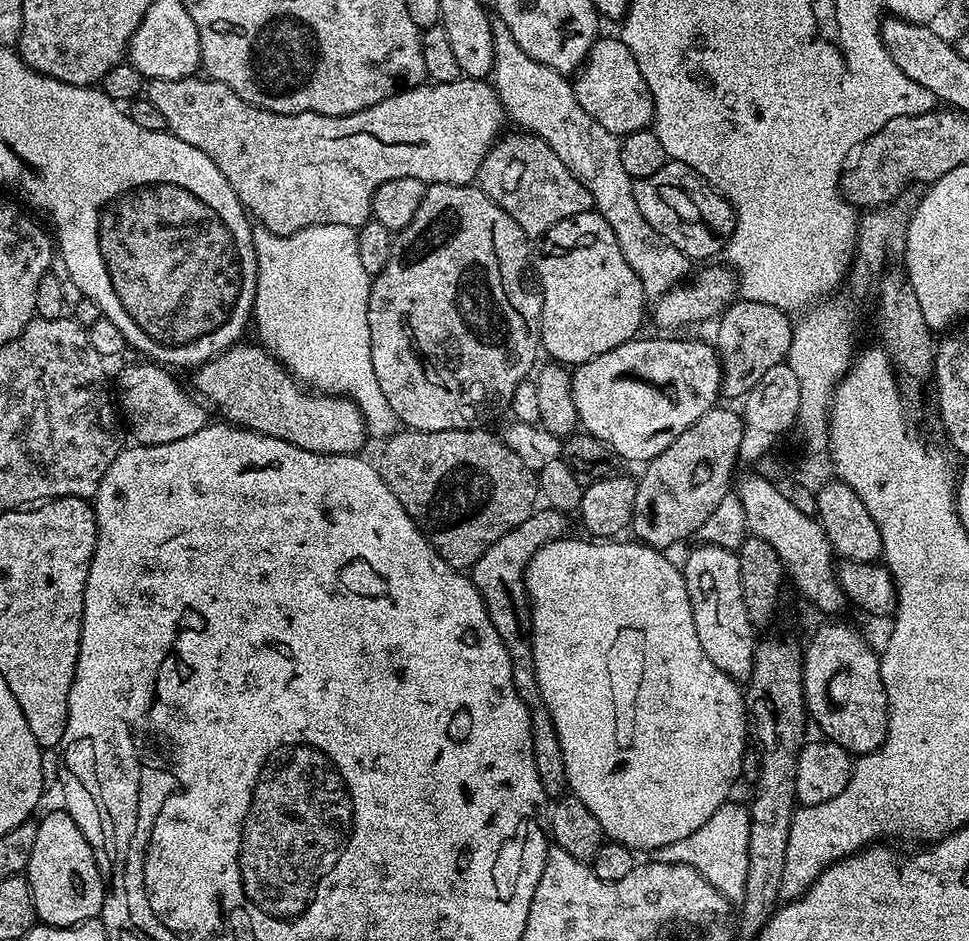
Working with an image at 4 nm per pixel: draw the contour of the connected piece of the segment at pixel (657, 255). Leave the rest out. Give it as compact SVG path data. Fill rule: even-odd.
M493 19L494 34L494 66L490 83L495 88L502 102L507 119L523 131L535 133L544 139L562 158L564 165L590 190L592 207L614 230L614 238L618 238L618 246L622 250L622 258L630 262L630 270L638 274L644 287L644 295L648 298L665 296L676 284L681 283L689 275L690 261L678 246L666 242L646 218L642 218L642 210L638 210L638 202L634 202L632 176L626 174L626 166L622 166L620 140L606 130L606 126L594 122L576 97L573 81L565 73L554 70L542 62L534 62L518 42L514 42L514 34L510 34L510 26L500 19Z

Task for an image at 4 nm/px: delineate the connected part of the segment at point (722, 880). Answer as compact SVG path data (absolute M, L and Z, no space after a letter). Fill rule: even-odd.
M729 802L723 804L718 810L714 810L714 814L710 814L710 819L698 830L694 830L694 834L690 834L687 838L682 838L665 848L655 849L654 859L663 864L685 864L690 866L698 874L702 874L702 878L706 878L706 882L710 882L710 886L714 886L714 890L718 890L718 894L722 894L725 900L739 902L744 898L744 875L748 869L749 846L750 822L746 818L745 805Z

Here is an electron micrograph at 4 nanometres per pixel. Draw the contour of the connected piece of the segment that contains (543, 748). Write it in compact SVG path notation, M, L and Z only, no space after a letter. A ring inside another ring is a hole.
M547 506L533 511L514 530L507 532L478 562L470 569L470 579L478 594L484 599L486 610L490 614L490 622L494 622L494 630L498 630L498 638L506 646L510 654L510 666L514 678L514 690L518 698L528 707L532 719L532 737L534 738L534 762L538 766L538 778L542 778L542 790L545 797L559 798L565 795L568 779L566 778L566 762L562 762L562 746L558 746L558 734L554 730L554 722L546 710L544 700L538 690L538 678L534 674L534 654L529 643L532 631L532 609L528 602L528 592L524 588L524 571L528 569L530 558L548 543L565 535L565 513Z

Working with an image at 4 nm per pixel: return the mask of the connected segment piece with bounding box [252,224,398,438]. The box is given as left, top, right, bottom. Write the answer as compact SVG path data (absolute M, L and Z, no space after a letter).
M341 224L310 226L289 236L279 236L267 232L265 228L253 227L252 237L258 262L254 332L256 328L263 347L291 372L297 382L320 394L347 396L364 415L369 437L387 438L397 431L398 421L394 410L390 410L386 402L386 394L382 394L382 386L378 386L378 374L374 374L368 321L372 280L360 257L356 233L357 229Z

